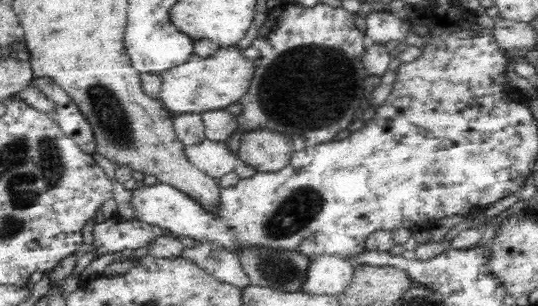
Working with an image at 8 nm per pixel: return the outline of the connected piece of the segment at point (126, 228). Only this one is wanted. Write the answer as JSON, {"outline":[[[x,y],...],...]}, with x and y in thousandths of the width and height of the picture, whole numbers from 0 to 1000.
{"outline":[[[216,703],[188,729],[177,725],[171,797],[184,833],[208,827],[221,840],[225,820],[271,807],[284,778],[307,761],[296,739]]]}

